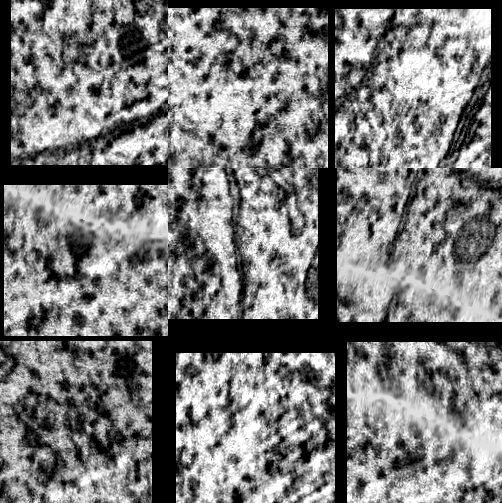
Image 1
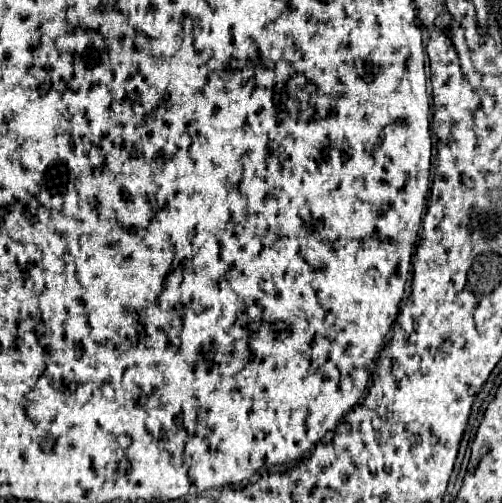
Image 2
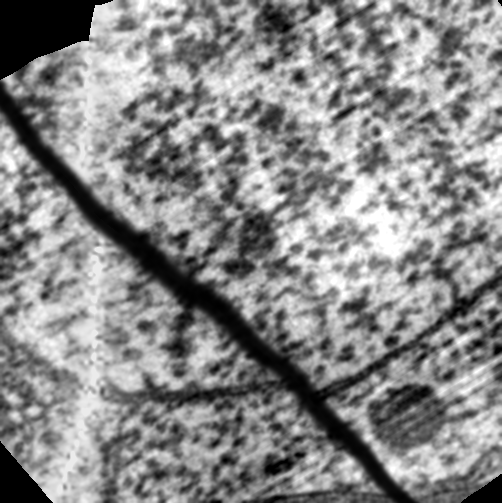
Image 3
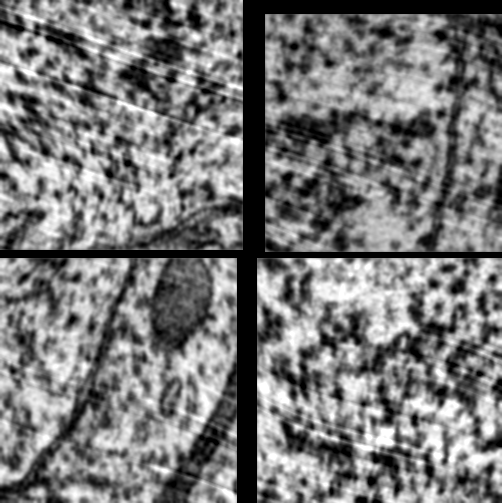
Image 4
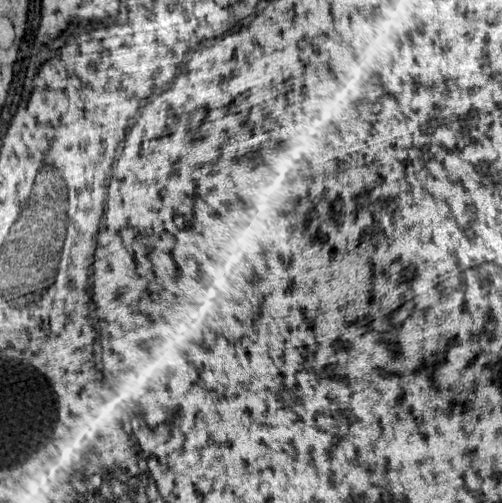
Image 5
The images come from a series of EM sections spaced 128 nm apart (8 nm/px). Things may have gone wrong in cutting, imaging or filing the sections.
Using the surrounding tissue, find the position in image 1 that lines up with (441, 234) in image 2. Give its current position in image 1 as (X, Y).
(426, 210)

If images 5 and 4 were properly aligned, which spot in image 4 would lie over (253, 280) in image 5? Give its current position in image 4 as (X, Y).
(483, 473)

